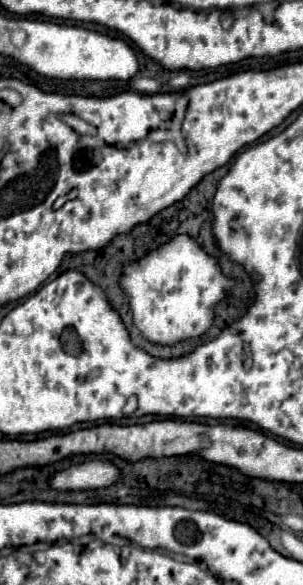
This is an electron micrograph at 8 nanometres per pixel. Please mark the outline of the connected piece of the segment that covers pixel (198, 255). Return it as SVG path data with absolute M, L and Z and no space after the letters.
M177 234L143 258L125 262L121 290L129 298L133 324L141 336L159 346L203 336L215 320L215 304L223 300L235 280L223 274L219 260L209 256L189 234Z

